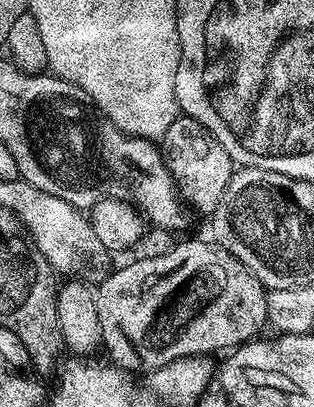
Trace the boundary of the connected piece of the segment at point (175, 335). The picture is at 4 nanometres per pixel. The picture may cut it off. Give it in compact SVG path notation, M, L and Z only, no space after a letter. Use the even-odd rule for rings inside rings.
M184 240L173 243L171 250L162 254L162 258L146 258L145 260L132 260L128 262L125 268L120 268L117 272L112 272L104 281L101 282L100 288L95 289L96 305L98 306L98 322L100 323L100 339L102 348L108 351L107 359L119 368L123 368L133 374L140 374L143 368L157 370L165 367L168 363L188 355L189 352L196 352L200 356L209 354L223 353L225 350L235 350L242 344L247 344L249 340L255 340L261 335L260 332L268 324L268 292L263 282L252 273L234 254L230 254L225 248L220 247L215 242L204 240Z

